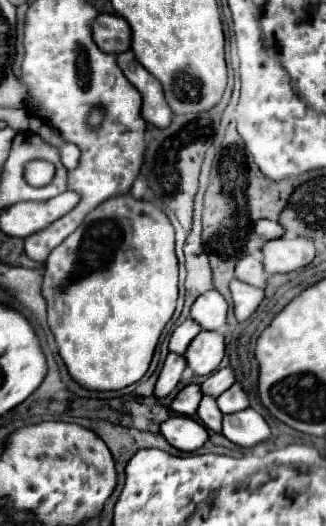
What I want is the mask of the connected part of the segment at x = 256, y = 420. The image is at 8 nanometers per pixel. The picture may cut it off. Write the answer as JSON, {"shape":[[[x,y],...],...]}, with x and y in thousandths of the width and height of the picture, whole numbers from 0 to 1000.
{"shape":[[[752,776],[739,783],[684,791],[684,825],[715,844],[770,852],[819,837],[831,829],[831,817],[794,783],[782,783],[776,776]]]}

